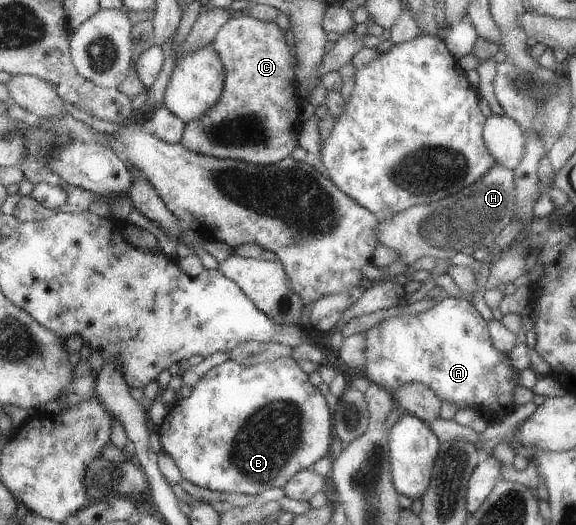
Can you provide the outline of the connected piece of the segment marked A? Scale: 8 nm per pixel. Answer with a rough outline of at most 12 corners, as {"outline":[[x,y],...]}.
{"outline":[[448,296],[363,332],[365,377],[424,384],[488,421],[516,369],[487,321]]}

